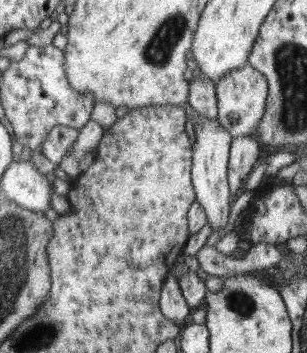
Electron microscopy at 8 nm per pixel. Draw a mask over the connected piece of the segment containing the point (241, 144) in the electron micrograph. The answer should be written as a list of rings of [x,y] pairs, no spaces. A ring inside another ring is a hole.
[[[251,135],[235,137],[230,157],[231,193],[239,195],[249,174],[261,161],[259,143]]]

